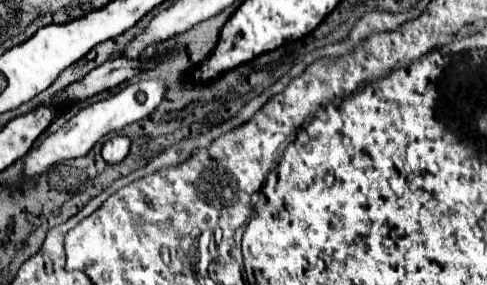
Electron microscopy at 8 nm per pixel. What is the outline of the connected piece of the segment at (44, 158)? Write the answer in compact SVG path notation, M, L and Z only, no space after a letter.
M153 78L153 80L139 80L131 86L127 86L125 90L109 96L107 100L99 100L95 104L89 104L79 114L75 114L69 122L65 122L65 126L61 126L53 134L47 134L39 144L33 146L33 150L29 150L25 154L23 176L33 178L33 176L47 172L49 166L53 166L53 164L85 156L95 146L95 142L101 140L105 134L109 134L111 130L121 130L123 126L149 116L159 106L159 102L163 100L163 94L165 94L163 80Z

